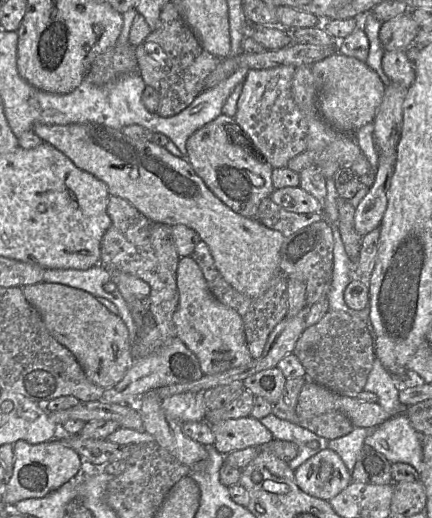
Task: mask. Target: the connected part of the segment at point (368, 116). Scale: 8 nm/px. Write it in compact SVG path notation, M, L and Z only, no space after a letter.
M335 53L311 66L318 88L318 107L324 120L336 130L353 134L373 122L382 103L385 85L366 62Z

